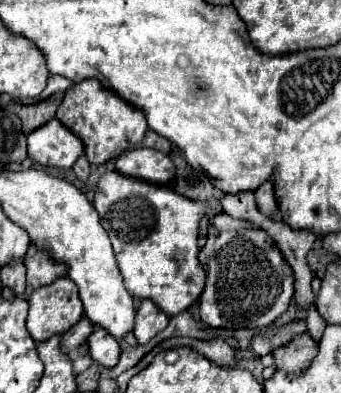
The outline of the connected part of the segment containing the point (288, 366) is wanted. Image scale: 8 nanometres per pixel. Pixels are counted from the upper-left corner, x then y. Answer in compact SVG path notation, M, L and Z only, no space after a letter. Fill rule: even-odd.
M302 334L298 336L294 342L290 342L288 346L284 348L278 348L274 350L274 358L276 358L276 368L280 370L286 370L286 372L302 372L310 360L316 356L318 352L318 344L310 338L310 334Z

